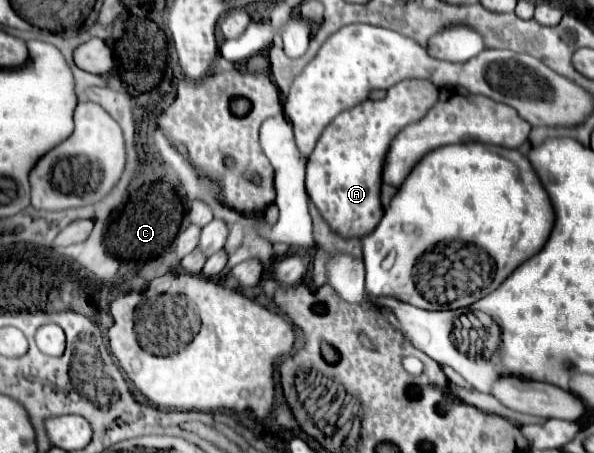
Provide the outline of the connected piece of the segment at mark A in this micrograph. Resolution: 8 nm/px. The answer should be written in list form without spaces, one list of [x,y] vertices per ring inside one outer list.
[[[406,79],[388,89],[382,101],[364,101],[350,111],[340,113],[318,139],[306,165],[306,191],[322,219],[344,239],[364,237],[376,229],[384,215],[380,203],[382,167],[390,141],[438,101],[438,87],[426,79]]]

